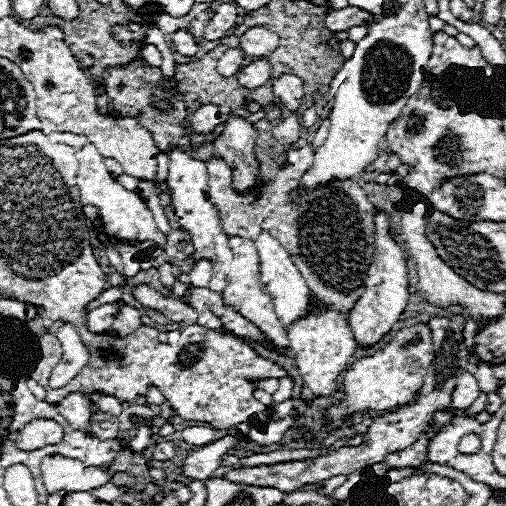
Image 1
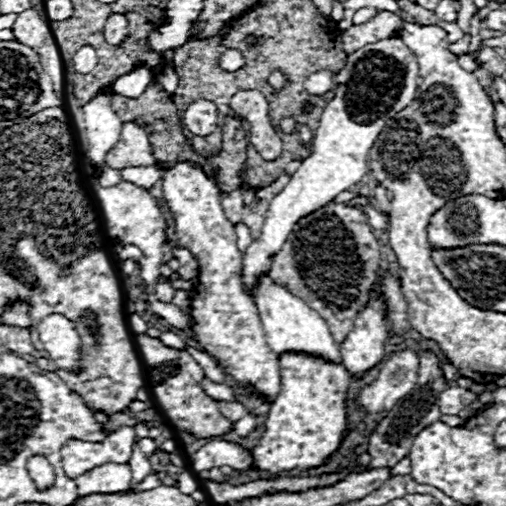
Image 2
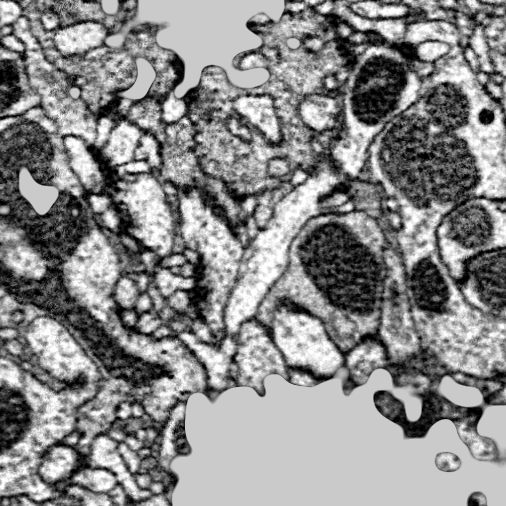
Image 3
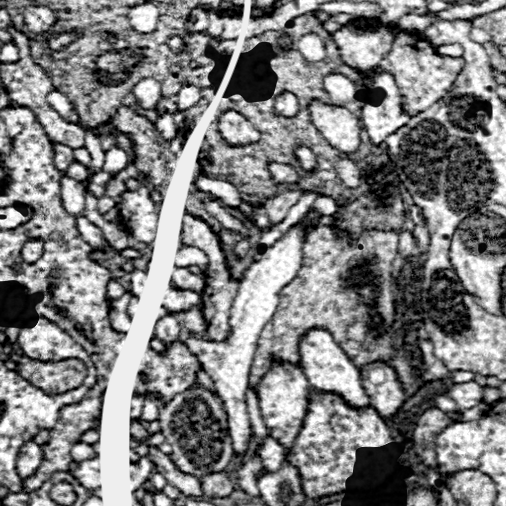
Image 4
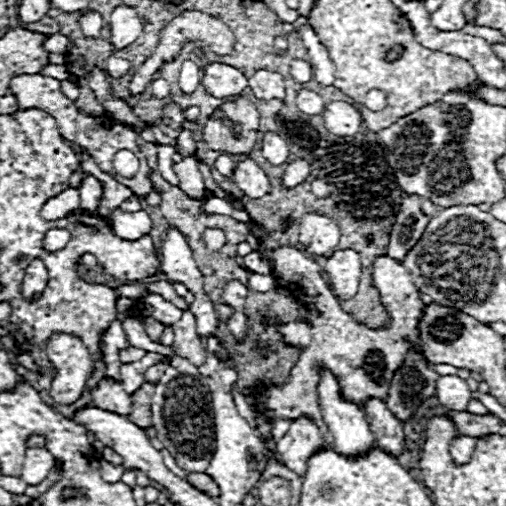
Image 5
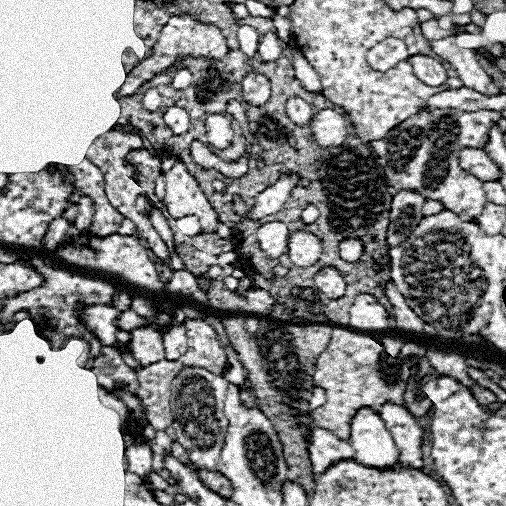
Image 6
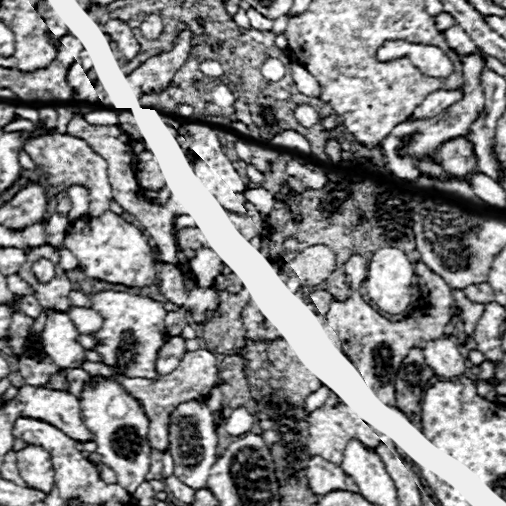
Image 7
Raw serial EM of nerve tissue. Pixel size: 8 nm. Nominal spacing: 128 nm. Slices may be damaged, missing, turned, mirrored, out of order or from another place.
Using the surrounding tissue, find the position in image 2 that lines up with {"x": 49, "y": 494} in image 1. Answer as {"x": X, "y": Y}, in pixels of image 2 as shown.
{"x": 68, "y": 479}

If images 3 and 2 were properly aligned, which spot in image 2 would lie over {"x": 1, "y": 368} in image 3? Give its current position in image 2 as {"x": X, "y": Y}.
{"x": 10, "y": 365}

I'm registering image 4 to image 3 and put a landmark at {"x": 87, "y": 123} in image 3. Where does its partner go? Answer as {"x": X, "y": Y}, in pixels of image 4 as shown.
{"x": 73, "y": 120}

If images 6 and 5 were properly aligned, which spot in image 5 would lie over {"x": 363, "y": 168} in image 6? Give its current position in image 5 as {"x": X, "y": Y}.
{"x": 375, "y": 161}

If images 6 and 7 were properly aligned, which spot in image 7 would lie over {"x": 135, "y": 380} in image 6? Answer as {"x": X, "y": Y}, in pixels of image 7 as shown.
{"x": 123, "y": 402}

